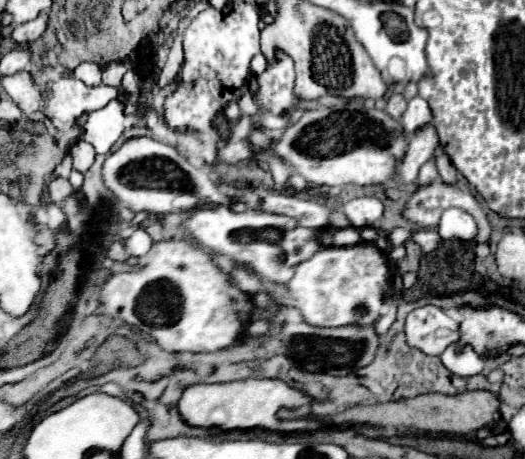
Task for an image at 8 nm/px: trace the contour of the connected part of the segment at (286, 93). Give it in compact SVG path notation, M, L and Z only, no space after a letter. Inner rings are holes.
M275 49L275 59L265 67L263 73L257 75L259 89L255 93L255 103L259 109L281 115L297 103L293 93L295 85L295 67L293 59L283 51Z

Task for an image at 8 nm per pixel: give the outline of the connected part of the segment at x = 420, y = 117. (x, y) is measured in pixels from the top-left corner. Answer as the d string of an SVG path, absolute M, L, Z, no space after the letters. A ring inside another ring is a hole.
M413 97L401 117L401 125L403 125L403 135L413 135L419 129L423 129L425 125L433 123L433 111L429 107L429 103L423 97Z

